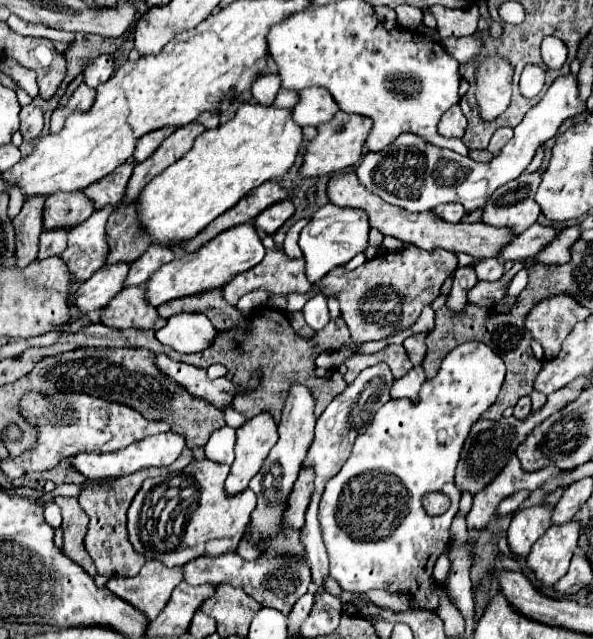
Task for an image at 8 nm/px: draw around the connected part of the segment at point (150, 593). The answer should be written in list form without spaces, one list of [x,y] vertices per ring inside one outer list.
[[[149,560],[137,576],[109,578],[105,588],[141,610],[147,620],[155,620],[155,616],[163,610],[163,604],[167,604],[173,588],[181,580],[181,568],[167,568],[157,560]]]

